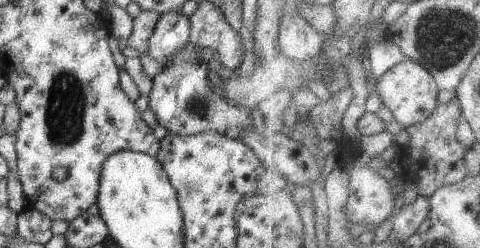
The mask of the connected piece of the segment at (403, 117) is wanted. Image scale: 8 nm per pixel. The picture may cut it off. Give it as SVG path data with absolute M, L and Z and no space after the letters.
M408 58L391 71L387 71L377 83L377 90L383 96L388 107L393 110L397 121L406 129L409 126L422 124L430 120L441 104L439 102L439 91L442 88L435 74L413 58Z

